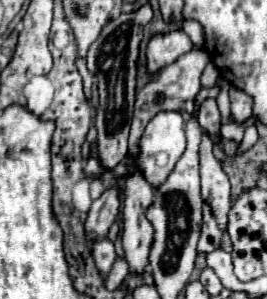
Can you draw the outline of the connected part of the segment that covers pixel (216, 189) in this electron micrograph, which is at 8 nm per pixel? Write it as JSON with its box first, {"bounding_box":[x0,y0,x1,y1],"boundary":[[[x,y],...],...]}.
{"bounding_box":[200,135,232,229],"boundary":[[[202,135],[200,143],[200,179],[202,179],[202,199],[214,209],[216,221],[220,229],[226,229],[226,219],[228,211],[232,205],[230,197],[230,181],[228,175],[224,173],[220,161],[212,153],[212,139],[208,135]]]}

